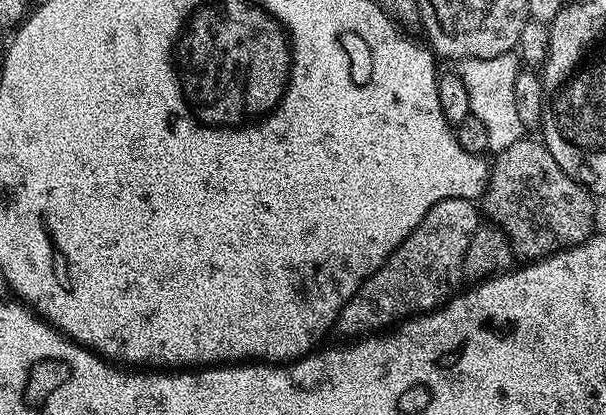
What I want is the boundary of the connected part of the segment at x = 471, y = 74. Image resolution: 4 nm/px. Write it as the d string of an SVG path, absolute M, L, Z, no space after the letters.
M513 51L503 53L499 57L471 57L456 60L455 70L463 77L463 85L467 85L467 97L471 114L487 128L489 151L496 153L507 149L507 145L515 145L526 134L523 121L519 121L519 112L515 109L515 77L522 68L520 58Z

